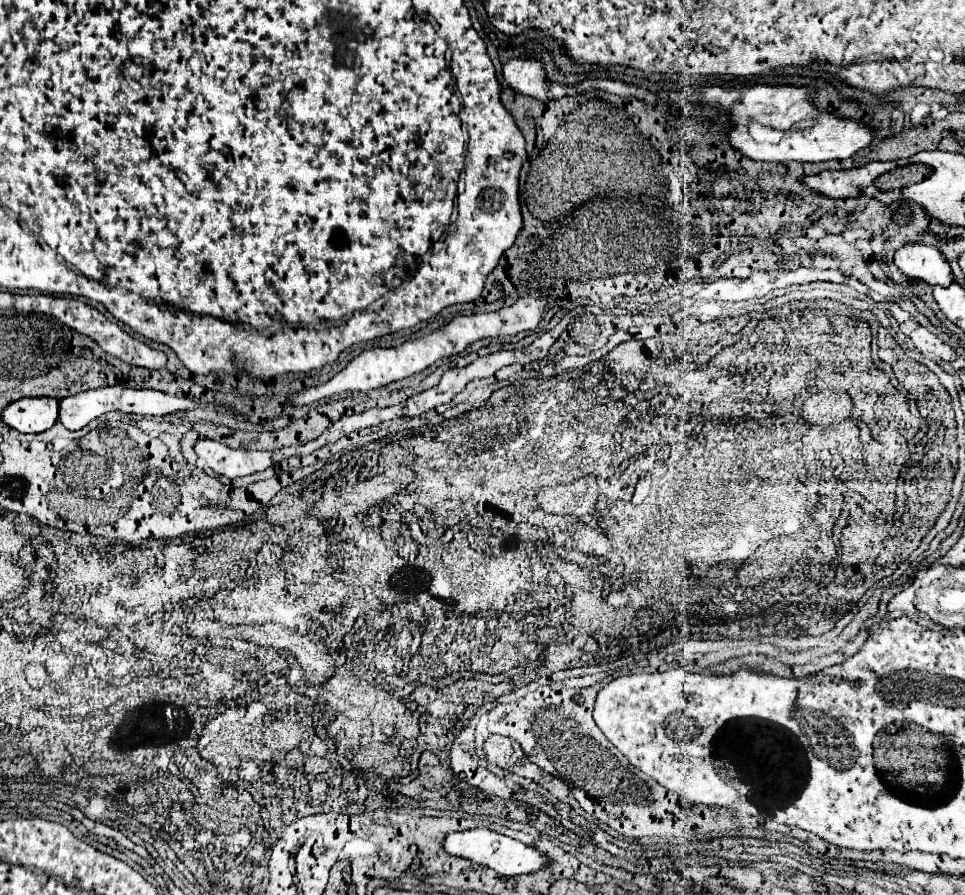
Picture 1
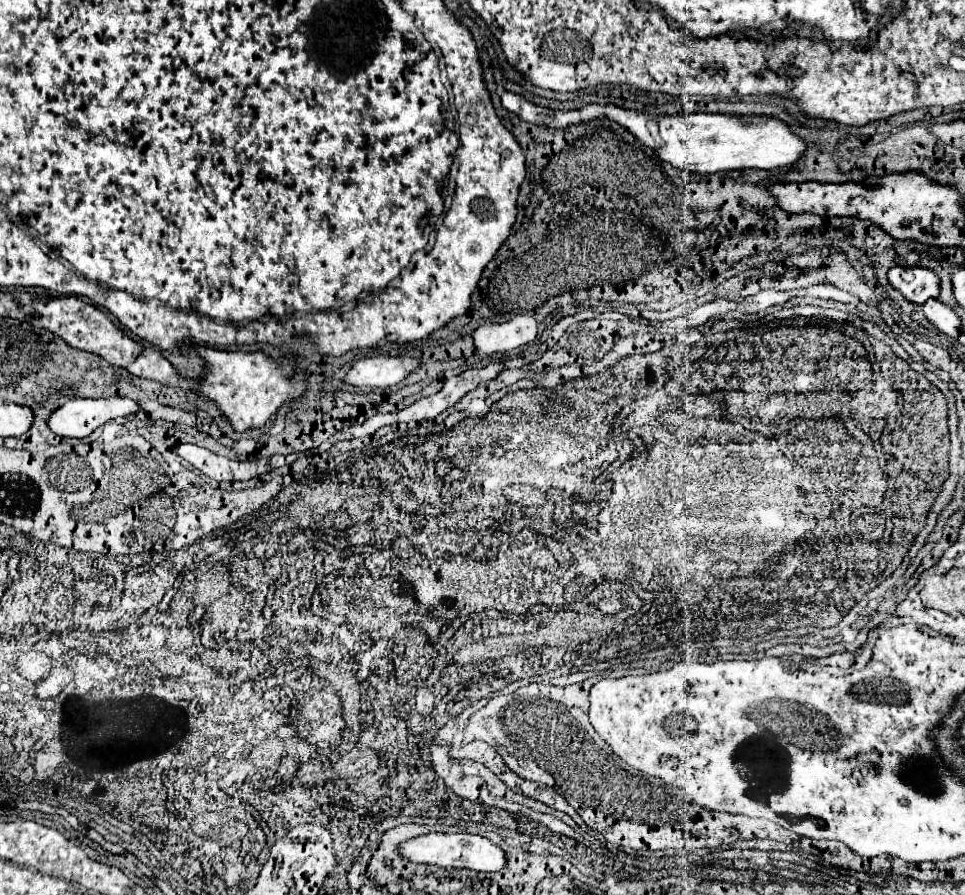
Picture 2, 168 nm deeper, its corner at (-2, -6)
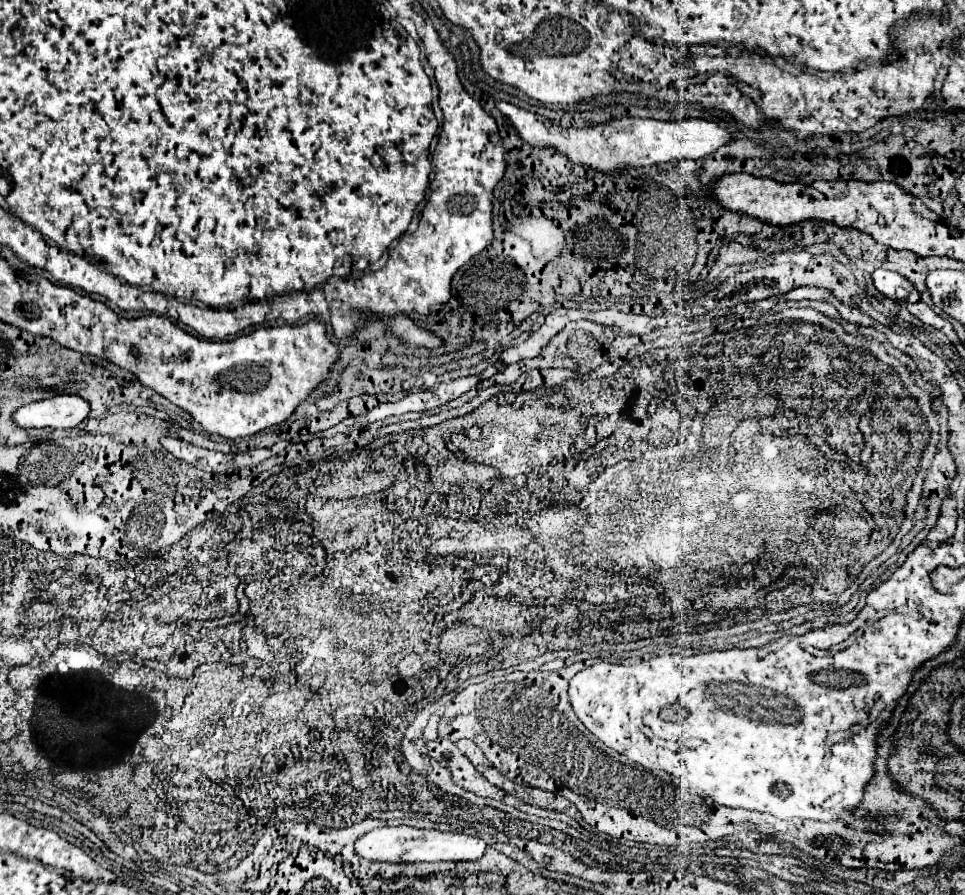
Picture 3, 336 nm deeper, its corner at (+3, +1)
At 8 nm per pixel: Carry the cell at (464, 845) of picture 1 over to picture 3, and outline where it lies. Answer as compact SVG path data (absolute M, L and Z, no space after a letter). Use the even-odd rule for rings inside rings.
M382 826L362 834L354 842L356 856L370 860L370 862L440 862L440 860L478 860L486 852L486 842L482 838L474 838L468 834L452 834L452 832L438 832L438 830L420 830L410 826Z

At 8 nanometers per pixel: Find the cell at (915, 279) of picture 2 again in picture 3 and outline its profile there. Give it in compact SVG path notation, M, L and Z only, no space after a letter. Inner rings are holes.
M882 268L874 270L872 272L872 282L874 282L874 288L890 300L900 300L900 302L918 302L920 300L920 294L912 286L912 282L902 278L896 272L882 270Z

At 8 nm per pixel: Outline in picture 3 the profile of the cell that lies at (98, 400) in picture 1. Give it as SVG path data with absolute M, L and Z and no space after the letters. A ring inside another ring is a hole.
M60 394L28 406L20 406L12 420L18 428L76 428L90 412L90 406L80 396Z

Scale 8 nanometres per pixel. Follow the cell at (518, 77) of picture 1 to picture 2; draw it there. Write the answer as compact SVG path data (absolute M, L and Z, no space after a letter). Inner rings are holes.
M505 91L503 107L517 113L521 119L547 127L569 127L579 121L589 121L593 117L607 117L623 127L627 127L641 143L649 145L659 153L659 157L673 167L695 171L695 173L717 173L727 169L777 169L795 165L809 149L809 143L795 135L787 123L775 117L753 117L753 115L729 115L729 113L685 113L685 115L661 115L653 117L635 109L623 109L613 103L591 103L575 111L557 111L549 107L535 105L525 97Z

